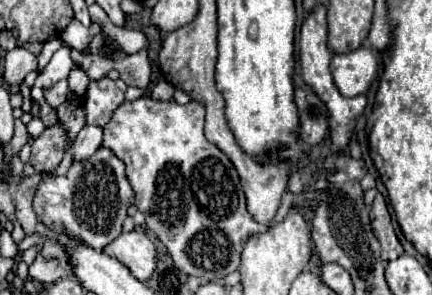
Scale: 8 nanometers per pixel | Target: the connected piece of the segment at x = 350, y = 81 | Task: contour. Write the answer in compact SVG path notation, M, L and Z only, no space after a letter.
M359 47L351 53L335 55L331 61L335 87L345 97L363 95L369 89L369 85L375 81L377 71L379 71L377 57L365 47Z

